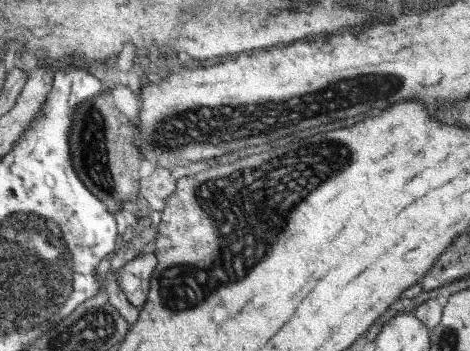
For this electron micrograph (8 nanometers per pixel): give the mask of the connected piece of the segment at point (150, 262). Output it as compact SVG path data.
M138 253L118 272L118 281L129 300L141 308L150 296L150 280L158 266L157 256L151 253Z

